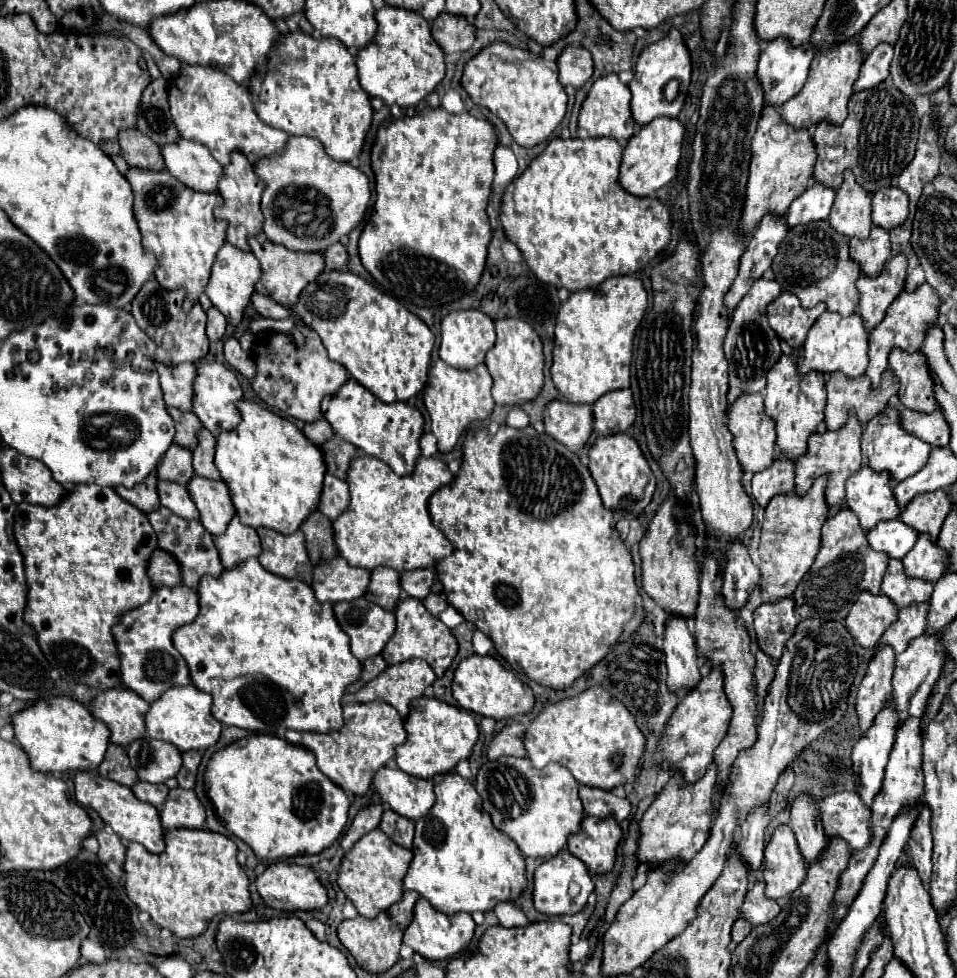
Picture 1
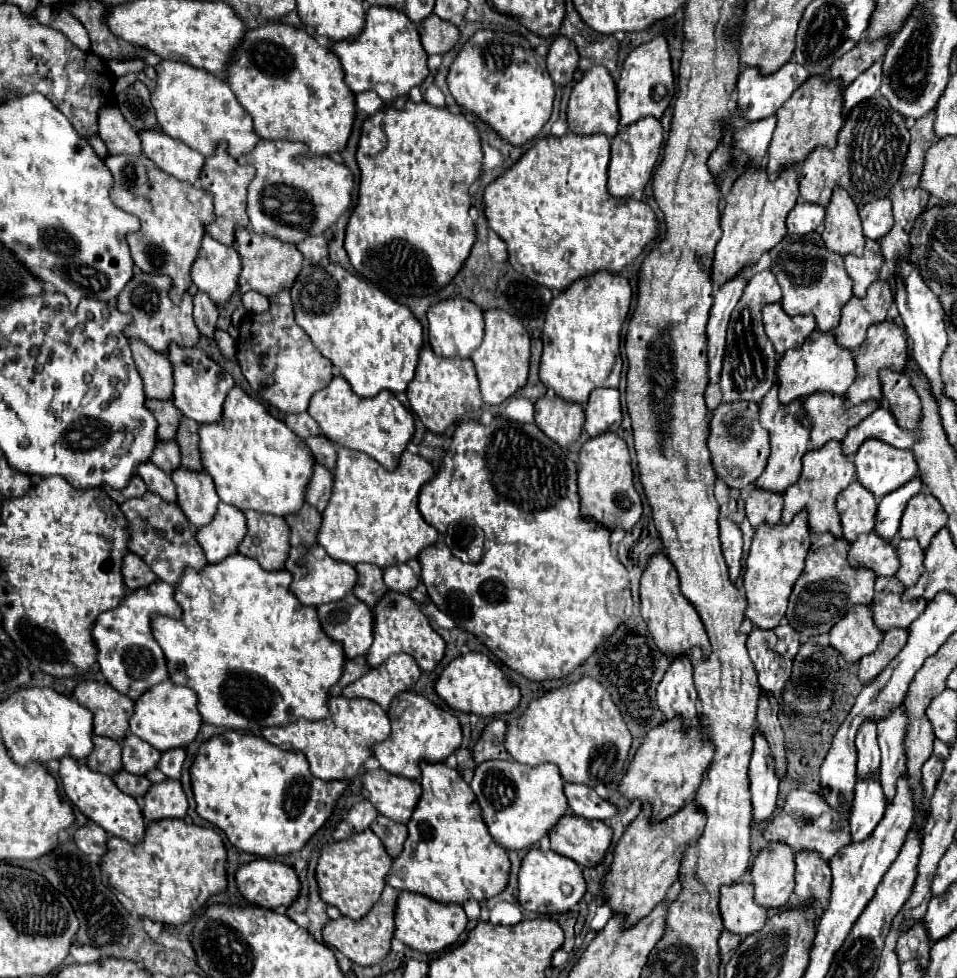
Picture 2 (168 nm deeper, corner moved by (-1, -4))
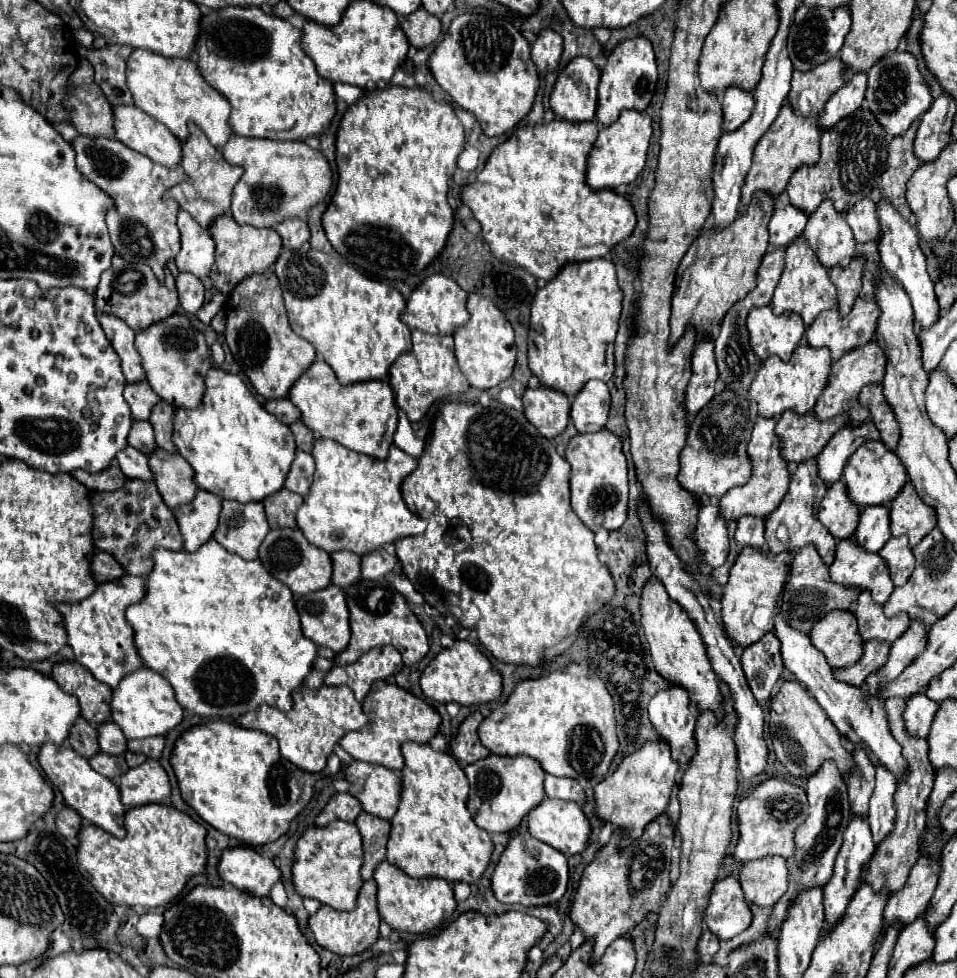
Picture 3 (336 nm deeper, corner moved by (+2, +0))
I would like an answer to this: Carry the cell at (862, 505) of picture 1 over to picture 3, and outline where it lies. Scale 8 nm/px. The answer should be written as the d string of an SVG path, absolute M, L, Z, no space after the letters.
M842 480L834 482L818 506L818 518L836 540L848 540L858 526L860 510L848 500Z

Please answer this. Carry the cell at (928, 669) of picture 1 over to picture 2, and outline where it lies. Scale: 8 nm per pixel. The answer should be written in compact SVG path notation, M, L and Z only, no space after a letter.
M901 704L899 708L891 710L889 716L877 722L879 732L879 746L881 746L881 784L885 798L891 800L895 796L897 778L907 768L907 754L903 746L903 734L907 734L907 708Z

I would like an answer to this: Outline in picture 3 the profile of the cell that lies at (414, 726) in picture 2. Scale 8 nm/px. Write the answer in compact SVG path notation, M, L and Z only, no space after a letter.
M376 680L366 694L362 702L362 710L368 716L368 724L360 730L348 732L344 738L340 738L338 746L342 746L354 760L362 760L368 764L386 766L390 770L402 770L404 758L400 752L400 746L404 742L416 742L416 744L428 744L430 738L440 728L440 716L438 712L426 704L424 700L416 698L408 690L396 686L388 680Z

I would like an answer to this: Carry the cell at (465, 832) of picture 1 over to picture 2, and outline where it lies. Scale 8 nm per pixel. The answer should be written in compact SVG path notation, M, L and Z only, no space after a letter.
M445 762L421 764L421 800L407 824L409 836L403 852L389 872L389 886L397 892L423 894L435 902L465 904L501 894L509 882L511 862L483 824L475 794L463 776Z

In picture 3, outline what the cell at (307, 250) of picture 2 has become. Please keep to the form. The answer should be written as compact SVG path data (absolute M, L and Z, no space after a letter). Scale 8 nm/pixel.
M286 218L284 222L280 222L280 226L274 228L280 238L282 238L282 246L290 248L290 250L298 250L302 248L308 238L310 238L310 230L308 224L302 218Z

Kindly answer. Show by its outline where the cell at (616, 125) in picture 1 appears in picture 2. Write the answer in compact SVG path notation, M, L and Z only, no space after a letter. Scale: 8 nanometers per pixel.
M605 66L589 68L583 74L583 78L575 84L569 98L569 106L567 106L567 122L569 122L571 132L581 134L581 136L605 134L613 138L619 132L619 98L615 90L615 80L611 78Z

